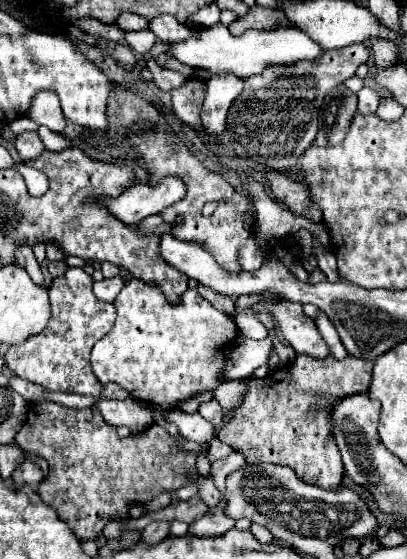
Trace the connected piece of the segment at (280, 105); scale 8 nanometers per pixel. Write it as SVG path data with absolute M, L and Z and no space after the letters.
M346 46L324 52L316 60L298 60L296 64L274 64L262 74L244 80L244 90L228 112L226 134L238 158L254 160L276 172L298 168L300 156L310 148L318 132L318 112L324 96L356 74L356 68L368 62L366 46Z

